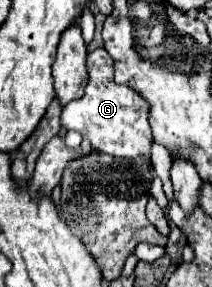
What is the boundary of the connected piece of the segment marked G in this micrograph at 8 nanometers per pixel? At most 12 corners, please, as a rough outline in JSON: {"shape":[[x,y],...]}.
{"shape":[[104,48],[88,52],[80,100],[62,128],[96,152],[148,160],[150,104],[114,82]]}

